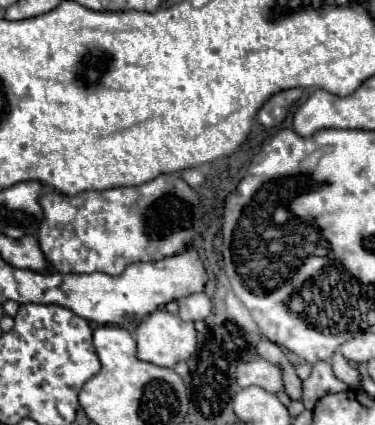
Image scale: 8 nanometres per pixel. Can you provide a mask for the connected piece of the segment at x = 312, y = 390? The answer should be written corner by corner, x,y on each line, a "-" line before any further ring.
318,361
314,365
312,375
302,383
304,385
304,407
306,409
314,409
314,403
326,395
326,393
338,393
338,391
346,391
348,387
336,379
330,361

